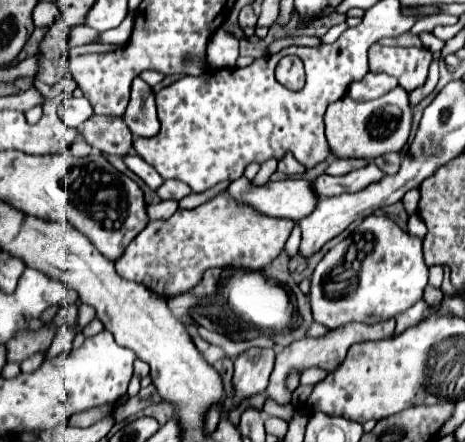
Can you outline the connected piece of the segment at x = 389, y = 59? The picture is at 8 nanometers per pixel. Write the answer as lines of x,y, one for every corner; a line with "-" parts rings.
375,43
368,51
369,71
393,75
407,93
425,85
431,61
433,53
423,47
381,47

